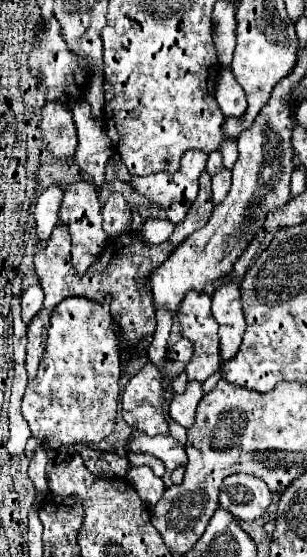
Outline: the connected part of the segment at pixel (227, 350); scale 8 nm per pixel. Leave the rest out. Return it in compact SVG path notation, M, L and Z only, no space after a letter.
M237 283L223 285L217 289L217 293L213 293L213 317L219 323L221 361L227 361L237 353L245 333L245 317Z

